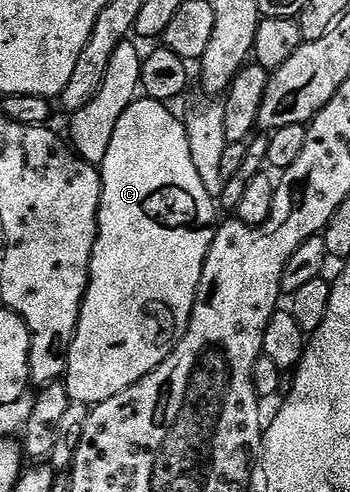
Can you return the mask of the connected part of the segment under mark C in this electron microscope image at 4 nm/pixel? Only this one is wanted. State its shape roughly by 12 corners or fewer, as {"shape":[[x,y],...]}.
{"shape":[[169,104],[104,155],[71,402],[128,391],[180,343],[215,198]]}

